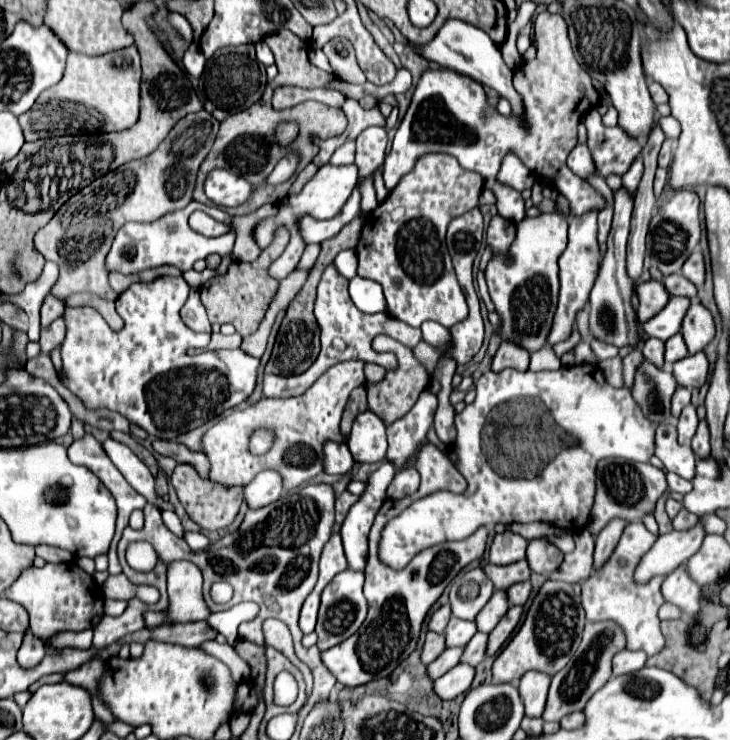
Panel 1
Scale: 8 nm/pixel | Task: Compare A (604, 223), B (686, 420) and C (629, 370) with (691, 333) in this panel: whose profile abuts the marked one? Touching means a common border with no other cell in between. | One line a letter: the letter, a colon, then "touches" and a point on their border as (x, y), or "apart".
A: apart
B: apart
C: apart

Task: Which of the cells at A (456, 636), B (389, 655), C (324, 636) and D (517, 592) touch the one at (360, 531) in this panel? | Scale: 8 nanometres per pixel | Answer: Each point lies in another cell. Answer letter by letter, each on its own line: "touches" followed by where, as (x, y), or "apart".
A: apart
B: touches (368, 543)
C: touches (355, 570)
D: apart

